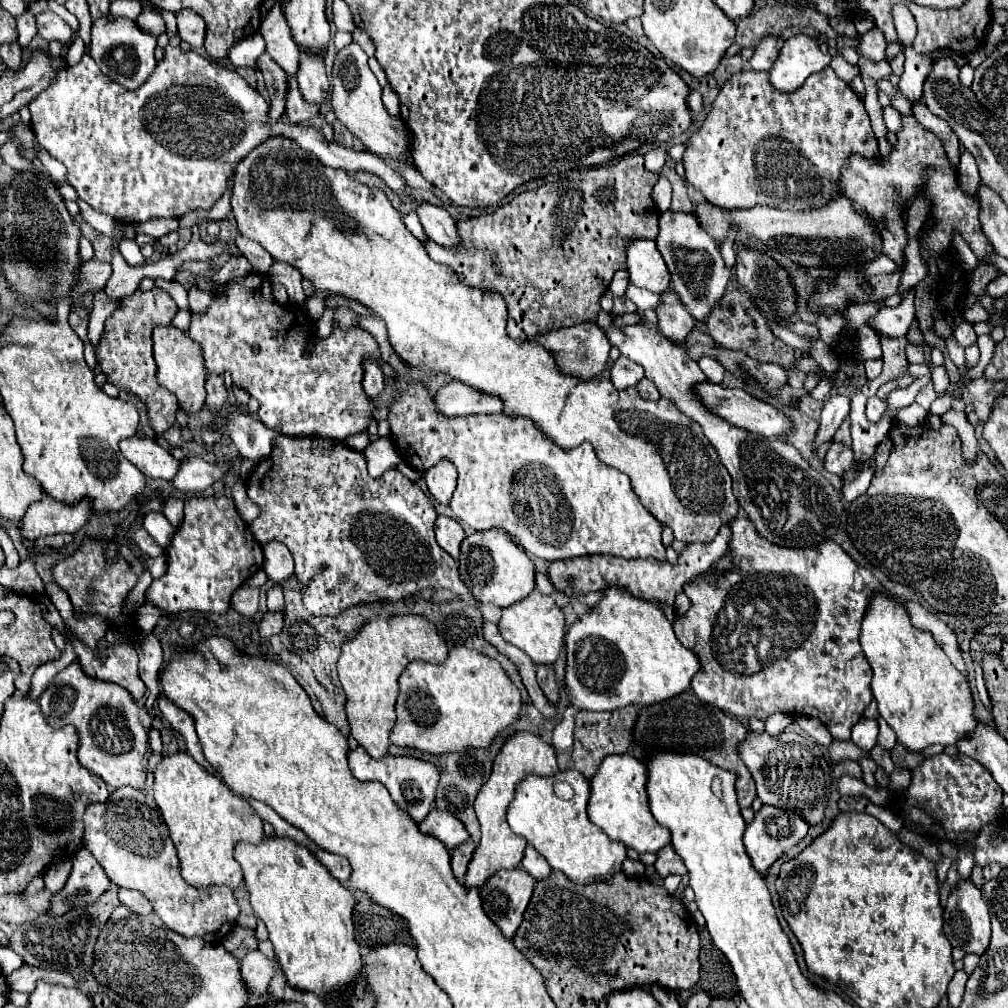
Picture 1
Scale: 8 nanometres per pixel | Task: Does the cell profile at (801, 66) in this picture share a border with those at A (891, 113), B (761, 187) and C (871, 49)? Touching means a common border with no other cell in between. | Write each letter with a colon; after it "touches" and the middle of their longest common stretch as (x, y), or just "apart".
A: apart
B: touches (794, 89)
C: apart

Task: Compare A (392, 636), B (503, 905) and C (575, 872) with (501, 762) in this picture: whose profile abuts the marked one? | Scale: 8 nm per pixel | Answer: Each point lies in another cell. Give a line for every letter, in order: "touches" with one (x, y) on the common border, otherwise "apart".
A: apart
B: touches (495, 872)
C: touches (513, 798)

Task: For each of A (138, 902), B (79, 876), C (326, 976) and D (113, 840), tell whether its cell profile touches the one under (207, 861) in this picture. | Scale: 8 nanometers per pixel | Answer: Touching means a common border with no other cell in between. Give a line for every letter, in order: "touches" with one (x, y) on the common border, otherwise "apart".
A: apart
B: apart
C: touches (235, 856)
D: touches (178, 855)

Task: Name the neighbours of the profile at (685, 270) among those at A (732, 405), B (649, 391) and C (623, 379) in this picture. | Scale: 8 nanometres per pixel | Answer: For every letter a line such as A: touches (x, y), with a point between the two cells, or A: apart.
A: apart
B: apart
C: apart

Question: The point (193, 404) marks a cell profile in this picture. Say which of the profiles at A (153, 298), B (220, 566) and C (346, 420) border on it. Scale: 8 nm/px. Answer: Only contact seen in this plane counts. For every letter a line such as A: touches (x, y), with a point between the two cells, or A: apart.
A: touches (156, 365)
B: apart
C: touches (201, 350)

